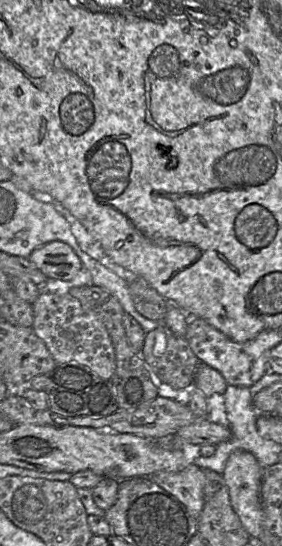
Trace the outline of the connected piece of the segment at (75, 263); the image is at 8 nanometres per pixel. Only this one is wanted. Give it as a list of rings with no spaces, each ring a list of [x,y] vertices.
[[[52,241],[32,251],[28,259],[48,278],[70,281],[83,264],[65,242]]]

